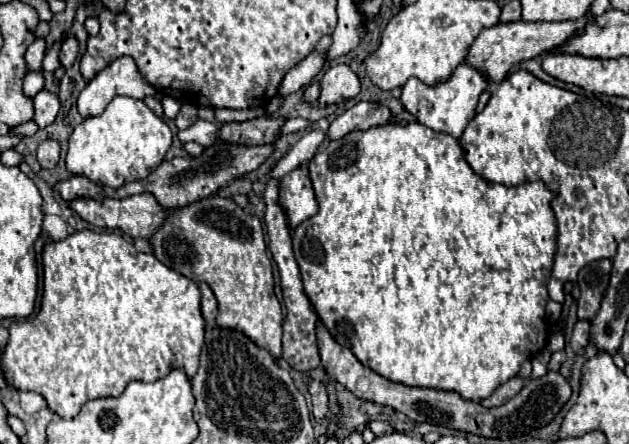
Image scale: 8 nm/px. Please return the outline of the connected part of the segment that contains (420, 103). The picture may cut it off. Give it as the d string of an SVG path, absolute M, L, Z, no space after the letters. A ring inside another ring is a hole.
M460 63L458 69L452 73L452 77L444 83L438 83L436 87L428 87L418 79L410 79L402 87L400 103L404 105L406 111L416 115L418 123L422 123L434 131L448 133L458 139L464 133L466 125L472 121L472 117L476 113L478 97L480 97L480 93L486 91L486 87L488 87L488 81L486 81L484 73L474 69L470 63Z

